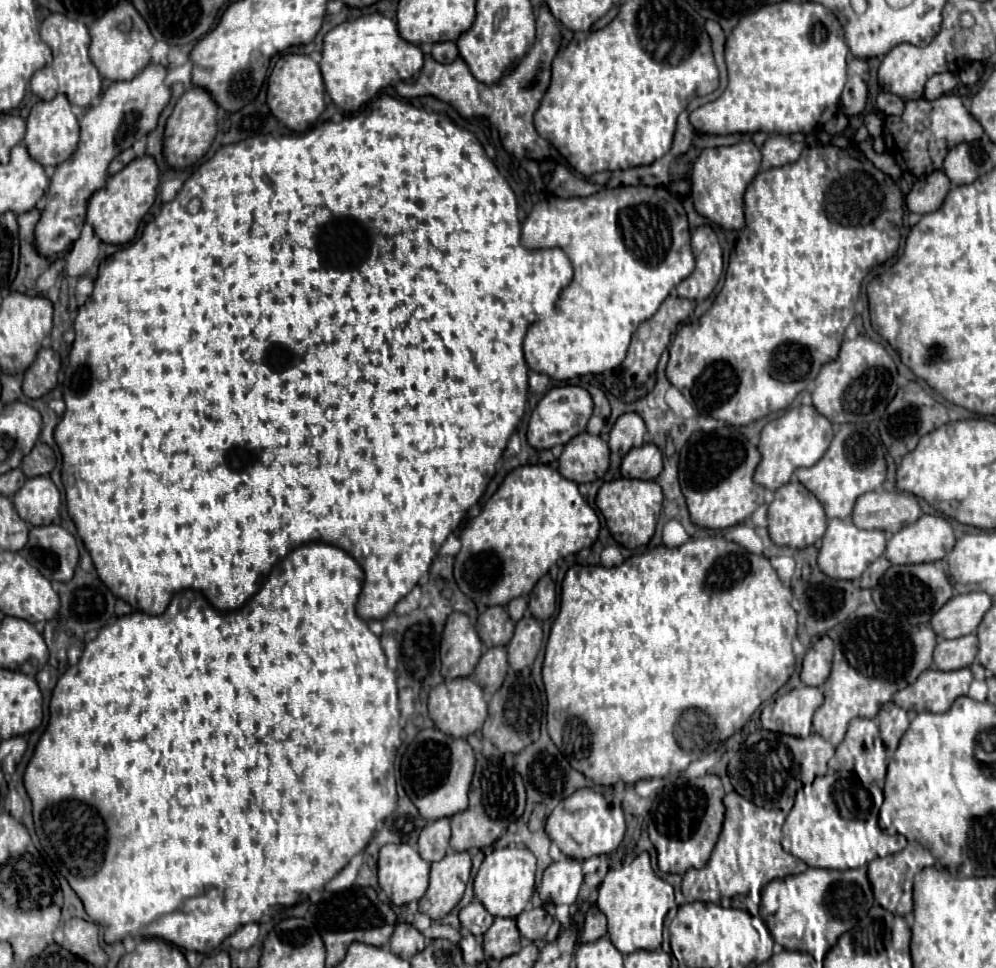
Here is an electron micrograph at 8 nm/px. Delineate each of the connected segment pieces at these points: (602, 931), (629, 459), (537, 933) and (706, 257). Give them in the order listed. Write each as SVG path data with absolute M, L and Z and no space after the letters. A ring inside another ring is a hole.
M593 904L587 912L587 916L585 916L585 922L583 922L583 928L581 928L581 940L583 942L597 942L603 936L607 936L607 918Z
M643 444L633 448L621 464L621 474L625 478L639 478L639 480L655 480L663 470L663 456L655 444Z
M531 908L527 912L521 912L517 918L519 932L529 942L541 942L553 924L553 916L545 912L545 908Z
M709 224L699 226L691 233L691 248L695 256L695 269L679 286L679 298L687 300L705 300L723 272L723 254L717 240L717 234Z

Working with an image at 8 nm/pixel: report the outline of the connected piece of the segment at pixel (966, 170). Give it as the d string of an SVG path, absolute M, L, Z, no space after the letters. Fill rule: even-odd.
M959 144L953 150L949 150L945 158L945 174L951 180L951 186L961 186L977 180L979 174L979 164L971 158L969 144Z

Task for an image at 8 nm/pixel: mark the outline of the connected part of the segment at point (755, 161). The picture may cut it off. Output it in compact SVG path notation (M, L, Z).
M739 142L735 146L705 148L693 166L691 198L697 212L727 230L741 230L745 226L743 194L761 168L761 150L753 142Z

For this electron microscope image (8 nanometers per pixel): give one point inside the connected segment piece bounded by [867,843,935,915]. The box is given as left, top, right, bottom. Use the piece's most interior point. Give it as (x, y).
(892, 877)

